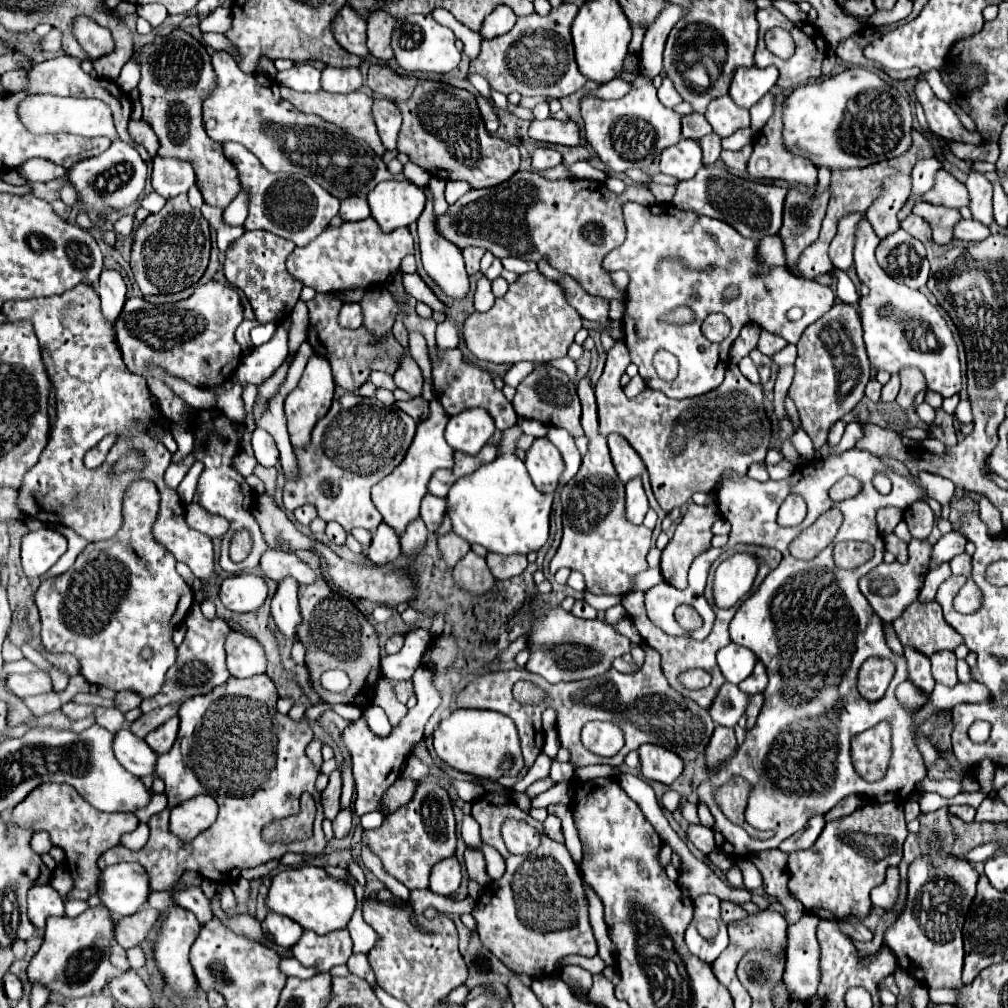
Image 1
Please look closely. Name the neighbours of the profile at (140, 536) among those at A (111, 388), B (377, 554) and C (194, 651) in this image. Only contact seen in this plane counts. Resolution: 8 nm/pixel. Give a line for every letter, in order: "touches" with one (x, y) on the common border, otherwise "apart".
A: touches (153, 524)
B: apart
C: touches (165, 676)

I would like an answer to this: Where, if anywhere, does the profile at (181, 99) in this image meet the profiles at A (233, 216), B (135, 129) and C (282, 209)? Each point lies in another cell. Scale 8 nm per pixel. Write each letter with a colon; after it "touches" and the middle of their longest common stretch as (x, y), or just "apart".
A: touches (233, 199)
B: touches (154, 132)
C: touches (231, 163)

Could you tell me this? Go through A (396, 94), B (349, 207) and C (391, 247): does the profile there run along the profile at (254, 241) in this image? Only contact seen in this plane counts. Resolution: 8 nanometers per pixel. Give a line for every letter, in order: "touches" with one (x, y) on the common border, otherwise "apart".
A: apart
B: apart
C: touches (289, 271)

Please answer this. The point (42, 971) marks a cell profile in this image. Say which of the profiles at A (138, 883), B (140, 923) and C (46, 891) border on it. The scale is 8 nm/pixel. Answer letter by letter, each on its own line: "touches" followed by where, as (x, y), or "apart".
A: touches (108, 909)
B: touches (115, 930)
C: touches (51, 916)

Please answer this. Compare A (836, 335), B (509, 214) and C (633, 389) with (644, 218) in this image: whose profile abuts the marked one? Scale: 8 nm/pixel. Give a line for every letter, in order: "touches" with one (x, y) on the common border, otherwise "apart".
A: touches (815, 321)
B: touches (625, 229)
C: touches (642, 379)

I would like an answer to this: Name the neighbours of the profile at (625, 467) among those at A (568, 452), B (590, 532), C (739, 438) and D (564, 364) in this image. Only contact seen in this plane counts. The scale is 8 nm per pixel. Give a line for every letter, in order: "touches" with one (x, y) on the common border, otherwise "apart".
A: apart
B: touches (613, 462)
C: touches (631, 446)
D: apart

